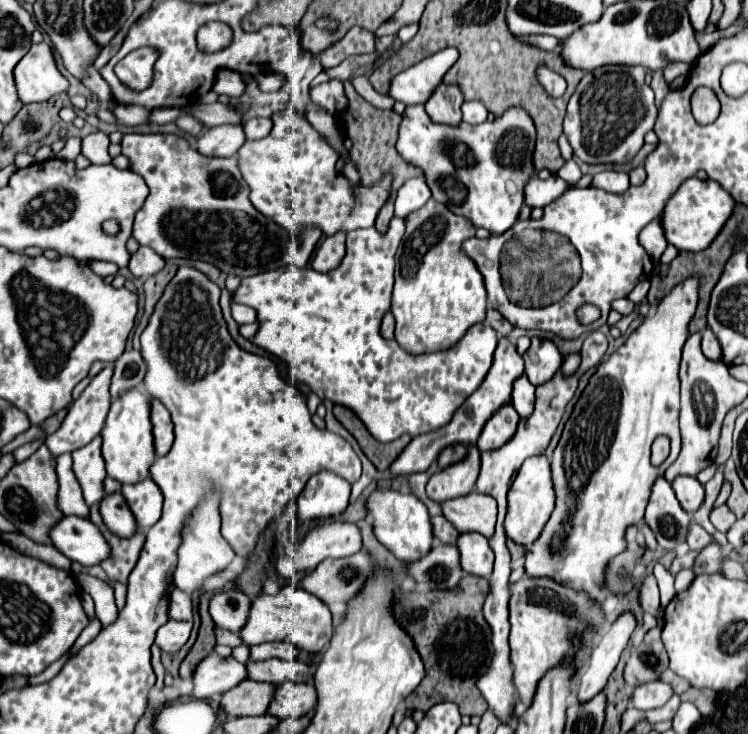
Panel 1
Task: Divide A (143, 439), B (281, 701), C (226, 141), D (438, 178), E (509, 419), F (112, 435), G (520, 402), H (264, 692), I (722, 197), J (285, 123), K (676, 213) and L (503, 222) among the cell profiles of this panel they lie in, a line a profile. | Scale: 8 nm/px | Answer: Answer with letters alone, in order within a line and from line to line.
A F
B
C
D L
E
G
H
I K
J

